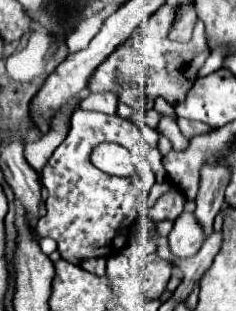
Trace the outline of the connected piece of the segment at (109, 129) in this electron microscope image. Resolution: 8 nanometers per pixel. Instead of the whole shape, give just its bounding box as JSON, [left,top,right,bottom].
[38,109,156,263]

